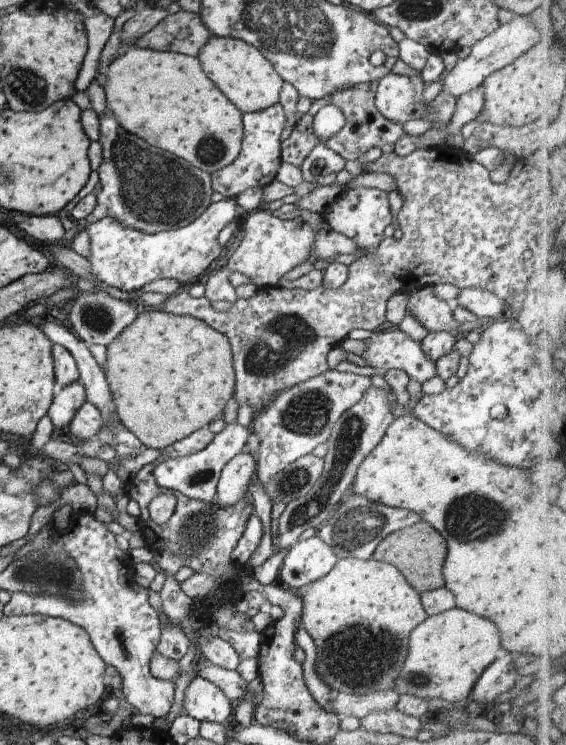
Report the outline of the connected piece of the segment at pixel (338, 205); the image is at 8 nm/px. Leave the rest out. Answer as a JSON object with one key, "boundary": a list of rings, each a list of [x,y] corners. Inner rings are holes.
{"boundary":[[[374,188],[344,190],[338,198],[327,206],[323,213],[326,230],[334,231],[336,235],[345,235],[354,240],[359,249],[358,255],[374,253],[385,238],[384,229],[389,225],[395,225],[395,212],[390,208],[388,195],[388,193]]]}

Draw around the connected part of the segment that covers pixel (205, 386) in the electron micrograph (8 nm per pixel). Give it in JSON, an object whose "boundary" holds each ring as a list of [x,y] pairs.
{"boundary":[[[146,309],[117,337],[117,340],[114,340],[110,345],[106,346],[106,348],[107,360],[102,368],[105,372],[105,378],[107,379],[107,384],[115,406],[117,407],[119,420],[121,424],[129,432],[132,432],[132,434],[140,440],[140,443],[146,447],[160,451],[175,442],[191,436],[192,433],[204,428],[204,426],[209,426],[214,420],[218,420],[218,418],[222,417],[225,406],[228,404],[228,401],[234,397],[235,369],[229,339],[223,333],[217,332],[214,328],[206,324],[206,322],[198,318],[164,313],[162,310],[155,312],[151,309]]]}

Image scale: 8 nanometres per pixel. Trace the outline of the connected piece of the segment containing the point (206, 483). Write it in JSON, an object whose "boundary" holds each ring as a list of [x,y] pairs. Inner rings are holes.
{"boundary":[[[228,425],[222,432],[215,434],[214,440],[206,446],[201,452],[196,452],[192,456],[170,457],[166,461],[156,466],[153,471],[155,482],[168,490],[178,490],[190,499],[195,499],[204,503],[216,502],[217,485],[224,469],[224,466],[243,453],[244,447],[251,435],[251,427],[242,427],[241,425]]]}

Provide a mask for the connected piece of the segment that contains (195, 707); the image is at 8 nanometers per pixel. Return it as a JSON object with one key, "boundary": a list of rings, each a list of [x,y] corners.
{"boundary":[[[199,676],[190,682],[185,691],[184,712],[200,723],[233,724],[234,705],[216,684]]]}

